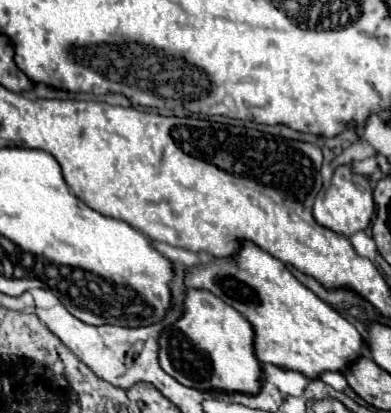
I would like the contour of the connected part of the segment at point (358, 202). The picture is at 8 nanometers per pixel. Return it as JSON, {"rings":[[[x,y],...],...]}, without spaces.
{"rings":[[[342,164],[334,170],[330,182],[326,182],[322,186],[322,190],[316,196],[316,204],[314,204],[314,218],[320,226],[342,234],[342,236],[352,236],[360,230],[366,230],[372,216],[374,216],[374,188],[370,186],[368,176],[362,176],[358,172],[354,172],[348,164]]]}

